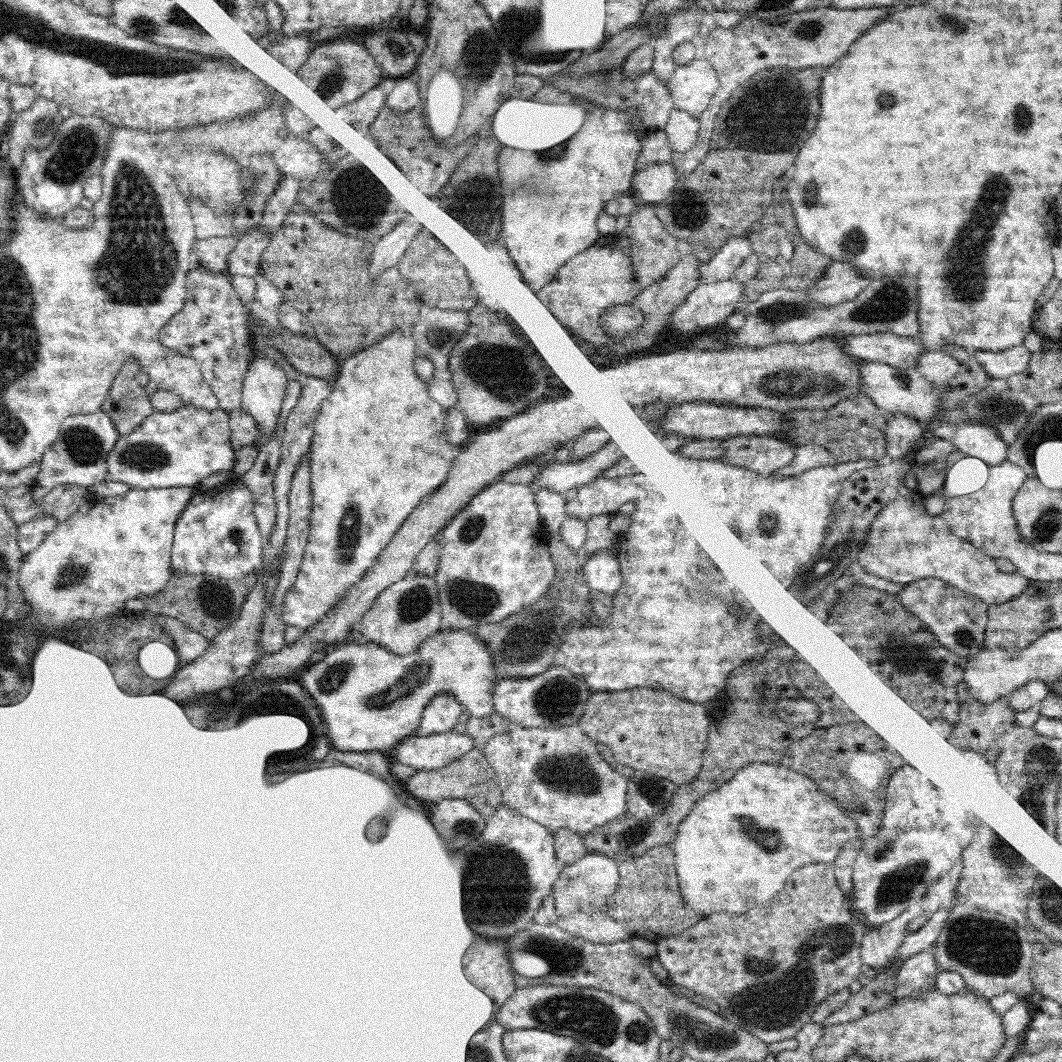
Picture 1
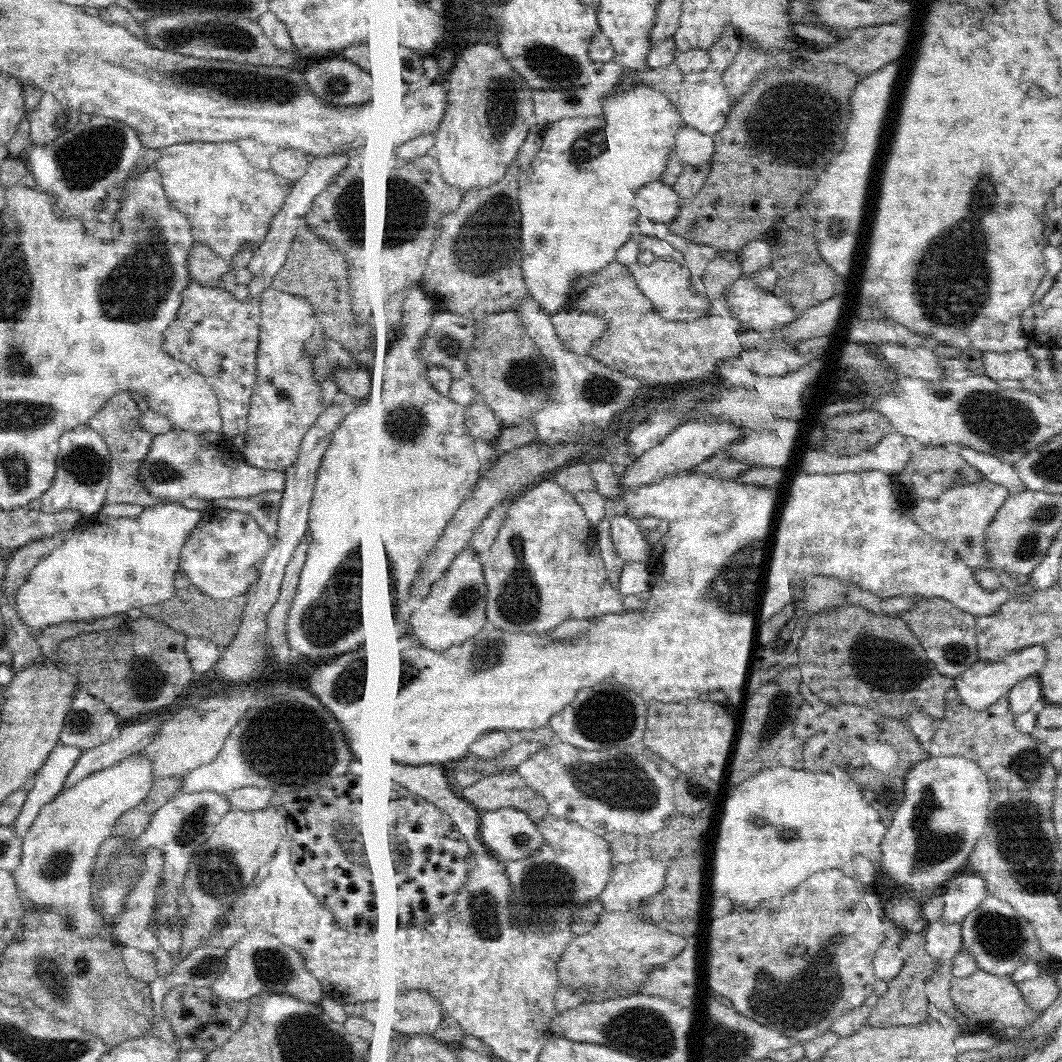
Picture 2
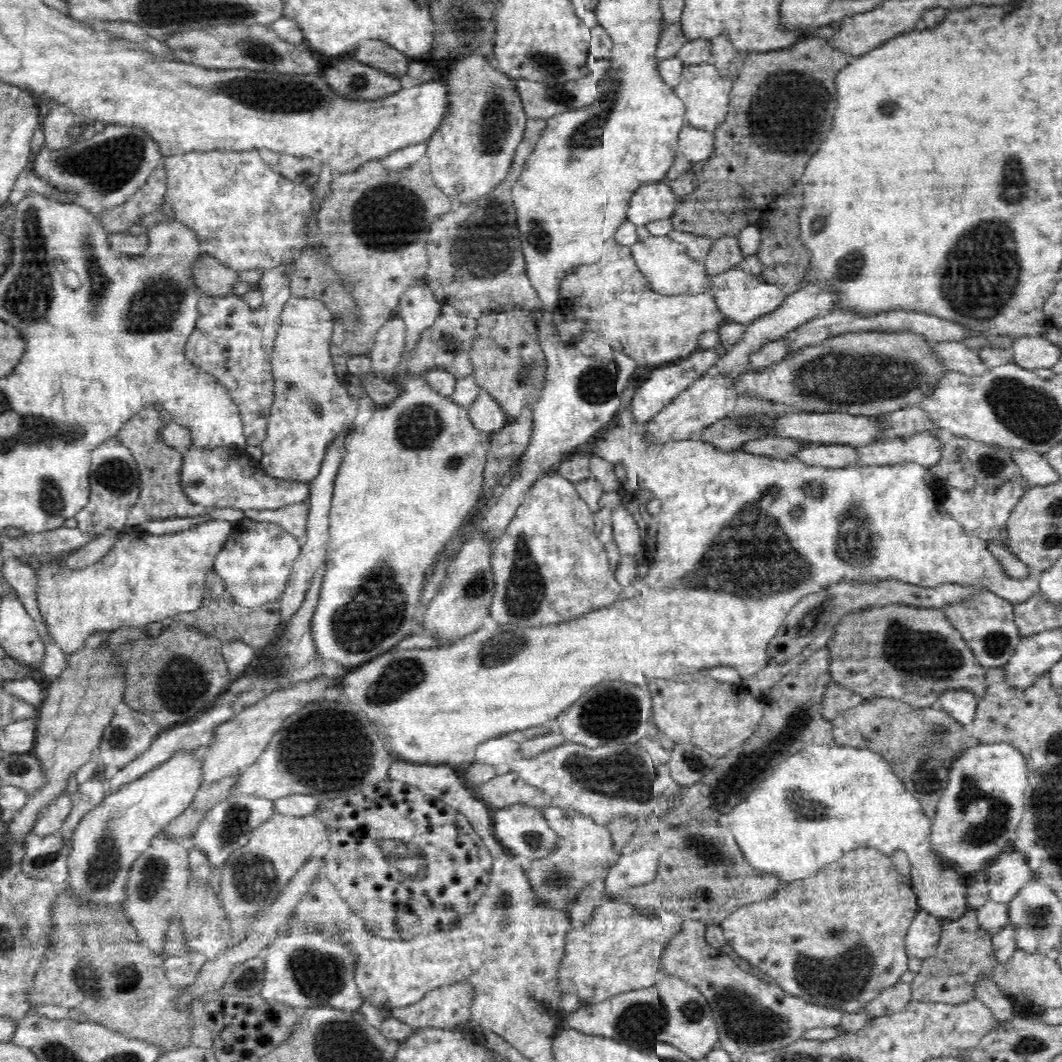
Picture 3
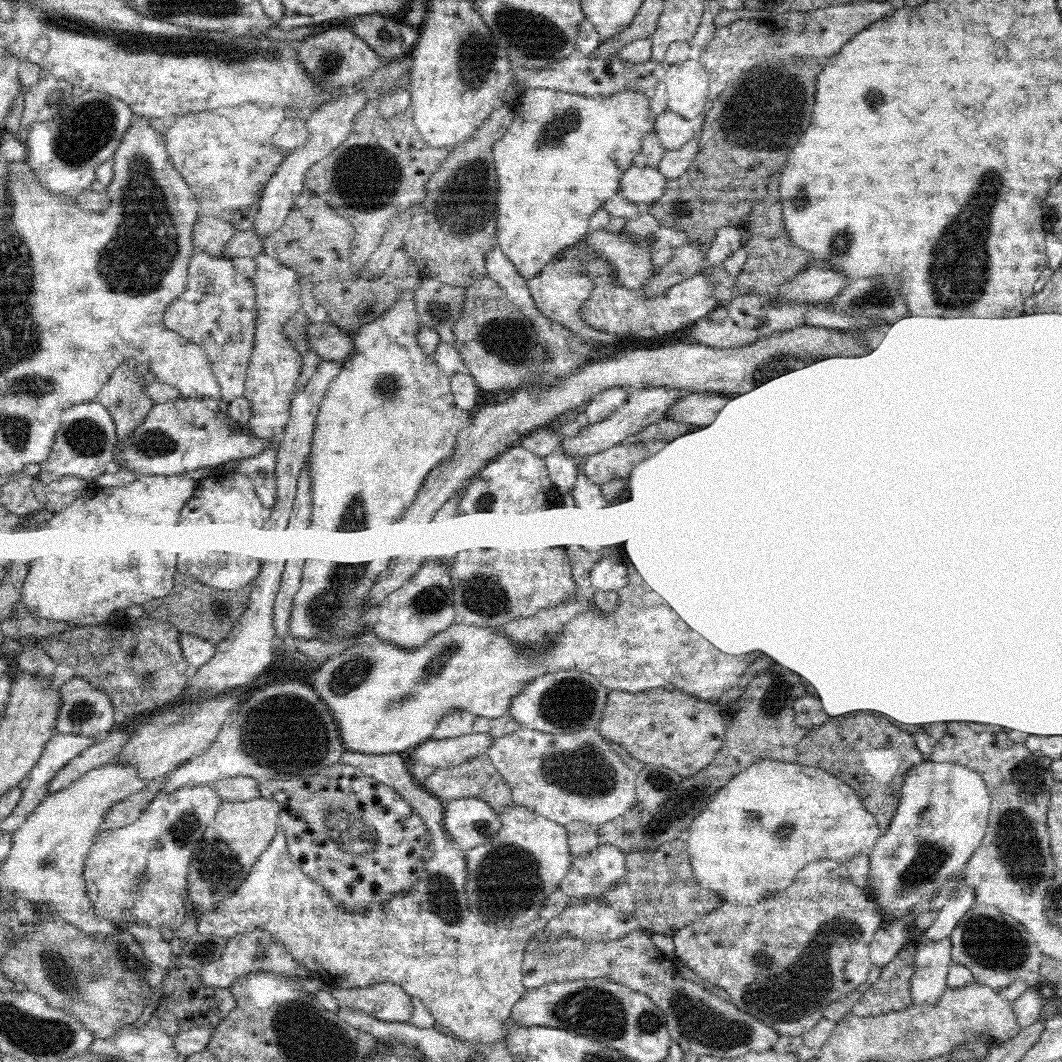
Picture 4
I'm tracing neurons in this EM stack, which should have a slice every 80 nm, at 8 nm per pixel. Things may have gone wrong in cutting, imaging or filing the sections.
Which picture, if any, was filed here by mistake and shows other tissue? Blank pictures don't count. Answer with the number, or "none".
none

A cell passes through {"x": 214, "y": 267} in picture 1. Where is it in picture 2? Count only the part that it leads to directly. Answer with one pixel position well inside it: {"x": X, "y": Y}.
{"x": 203, "y": 268}

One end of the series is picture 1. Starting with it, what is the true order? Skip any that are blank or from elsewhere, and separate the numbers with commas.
1, 4, 2, 3

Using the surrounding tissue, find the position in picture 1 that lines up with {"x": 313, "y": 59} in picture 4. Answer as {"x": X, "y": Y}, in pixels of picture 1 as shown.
{"x": 320, "y": 65}

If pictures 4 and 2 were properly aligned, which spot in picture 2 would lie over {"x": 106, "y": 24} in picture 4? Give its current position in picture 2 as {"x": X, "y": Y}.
{"x": 110, "y": 54}

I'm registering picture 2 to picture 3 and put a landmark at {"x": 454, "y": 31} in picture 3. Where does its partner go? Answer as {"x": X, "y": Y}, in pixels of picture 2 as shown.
{"x": 466, "y": 29}

